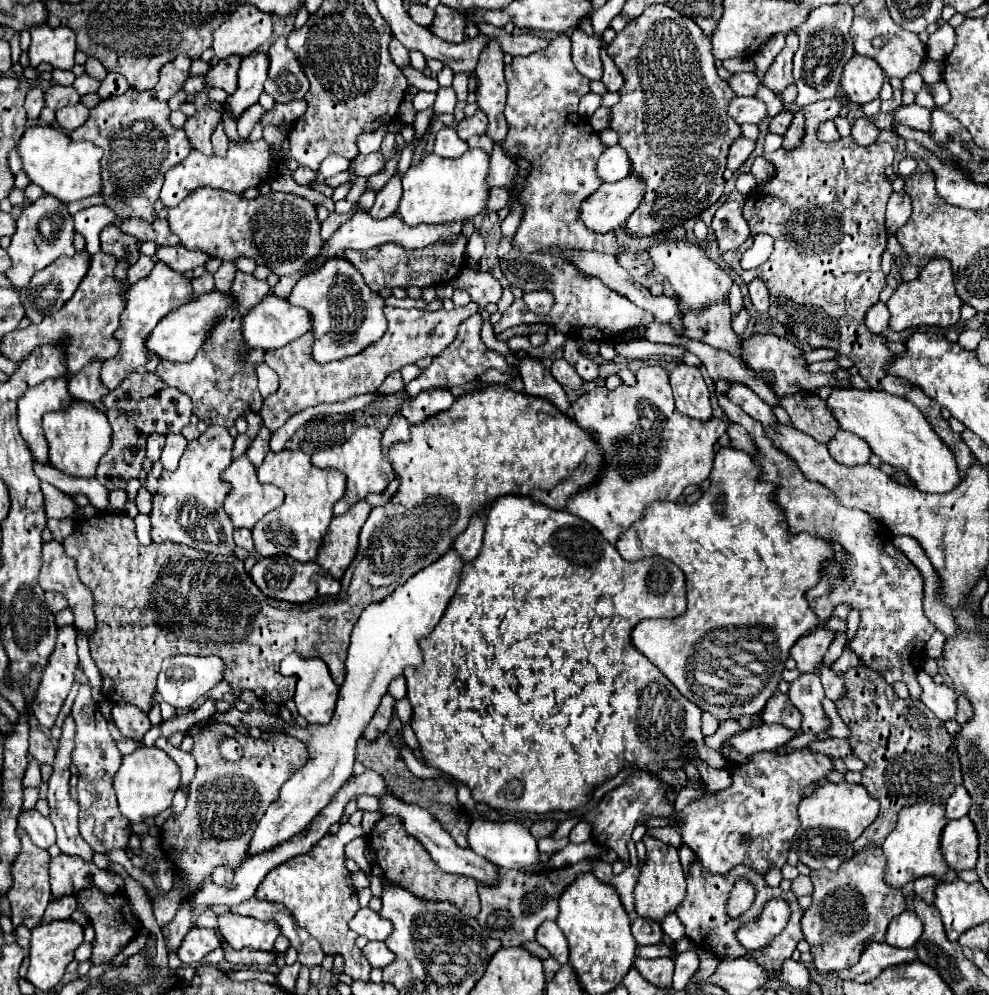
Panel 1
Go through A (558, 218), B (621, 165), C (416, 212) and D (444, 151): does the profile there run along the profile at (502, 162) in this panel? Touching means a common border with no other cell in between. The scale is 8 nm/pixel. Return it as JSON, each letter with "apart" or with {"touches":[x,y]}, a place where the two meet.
{"A":{"touches":[515,165]},"B":"apart","C":{"touches":[488,171]},"D":"apart"}

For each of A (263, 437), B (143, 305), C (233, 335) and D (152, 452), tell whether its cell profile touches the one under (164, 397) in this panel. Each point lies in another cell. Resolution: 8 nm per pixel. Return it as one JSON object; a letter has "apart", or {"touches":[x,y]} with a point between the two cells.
{"A":"apart","B":{"touches":[123,380]},"C":{"touches":[176,390]},"D":{"touches":[146,440]}}

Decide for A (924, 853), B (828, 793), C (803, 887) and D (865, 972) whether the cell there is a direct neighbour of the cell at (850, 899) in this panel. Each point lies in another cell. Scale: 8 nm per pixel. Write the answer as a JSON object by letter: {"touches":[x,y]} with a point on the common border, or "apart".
{"A":{"touches":[884,871]},"B":{"touches":[838,869]},"C":{"touches":[812,884]},"D":{"touches":[860,956]}}

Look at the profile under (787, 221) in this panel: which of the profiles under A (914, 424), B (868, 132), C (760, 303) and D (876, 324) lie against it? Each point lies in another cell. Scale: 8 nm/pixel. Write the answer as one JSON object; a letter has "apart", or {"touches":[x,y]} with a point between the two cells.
{"A":{"touches":[926,422]},"B":{"touches":[859,144]},"C":{"touches":[766,286]},"D":{"touches":[865,322]}}

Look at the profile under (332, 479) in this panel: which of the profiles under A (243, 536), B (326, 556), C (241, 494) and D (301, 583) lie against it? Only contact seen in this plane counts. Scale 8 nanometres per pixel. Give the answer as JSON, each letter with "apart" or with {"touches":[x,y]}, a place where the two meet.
{"A":{"touches":[252,538]},"B":{"touches":[324,537]},"C":{"touches":[273,485]},"D":{"touches":[291,557]}}

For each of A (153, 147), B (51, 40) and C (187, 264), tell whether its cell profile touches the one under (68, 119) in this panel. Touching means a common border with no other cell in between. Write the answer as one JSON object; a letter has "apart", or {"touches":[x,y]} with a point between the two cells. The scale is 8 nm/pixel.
{"A":{"touches":[82,123]},"B":"apart","C":"apart"}

